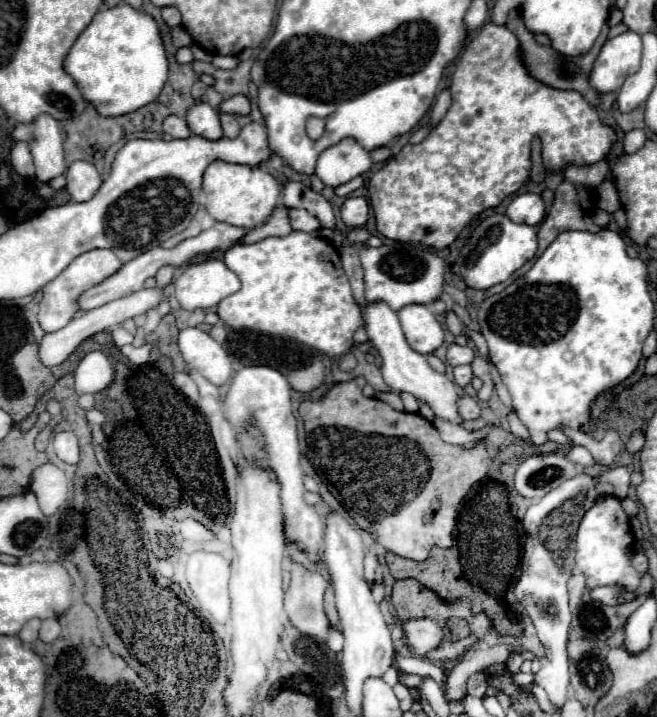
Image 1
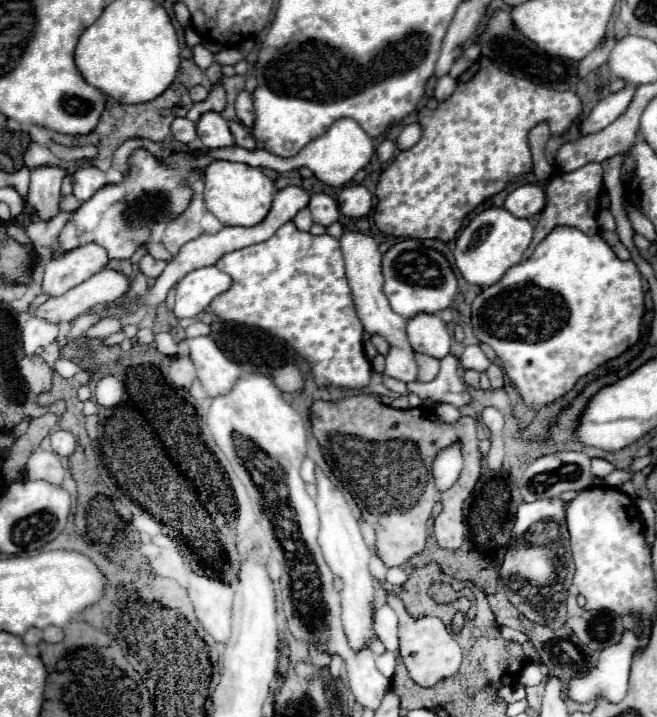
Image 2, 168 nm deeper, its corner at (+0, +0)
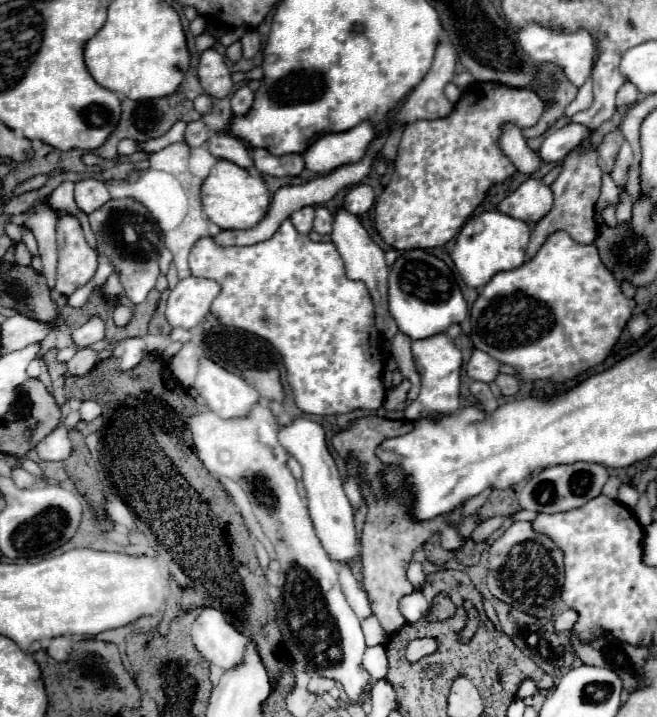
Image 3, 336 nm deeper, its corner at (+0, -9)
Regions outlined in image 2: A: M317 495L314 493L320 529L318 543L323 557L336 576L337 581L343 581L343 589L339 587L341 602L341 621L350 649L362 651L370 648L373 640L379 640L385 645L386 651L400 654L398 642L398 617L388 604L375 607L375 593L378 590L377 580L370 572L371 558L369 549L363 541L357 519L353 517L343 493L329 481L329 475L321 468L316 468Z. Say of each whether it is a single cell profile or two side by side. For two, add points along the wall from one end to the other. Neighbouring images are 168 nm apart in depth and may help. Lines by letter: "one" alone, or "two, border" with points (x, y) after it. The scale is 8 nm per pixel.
A: two, border (375, 607), (373, 629), (378, 639)

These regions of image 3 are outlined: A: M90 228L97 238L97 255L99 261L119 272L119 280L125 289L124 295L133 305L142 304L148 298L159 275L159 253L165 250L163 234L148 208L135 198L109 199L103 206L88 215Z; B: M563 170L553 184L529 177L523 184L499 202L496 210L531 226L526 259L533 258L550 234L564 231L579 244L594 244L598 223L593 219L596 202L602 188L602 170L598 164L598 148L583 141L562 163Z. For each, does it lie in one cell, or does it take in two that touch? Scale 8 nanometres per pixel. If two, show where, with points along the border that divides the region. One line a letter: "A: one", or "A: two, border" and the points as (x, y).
A: one
B: two, border (550, 185), (553, 195), (552, 205), (548, 212), (531, 226)

